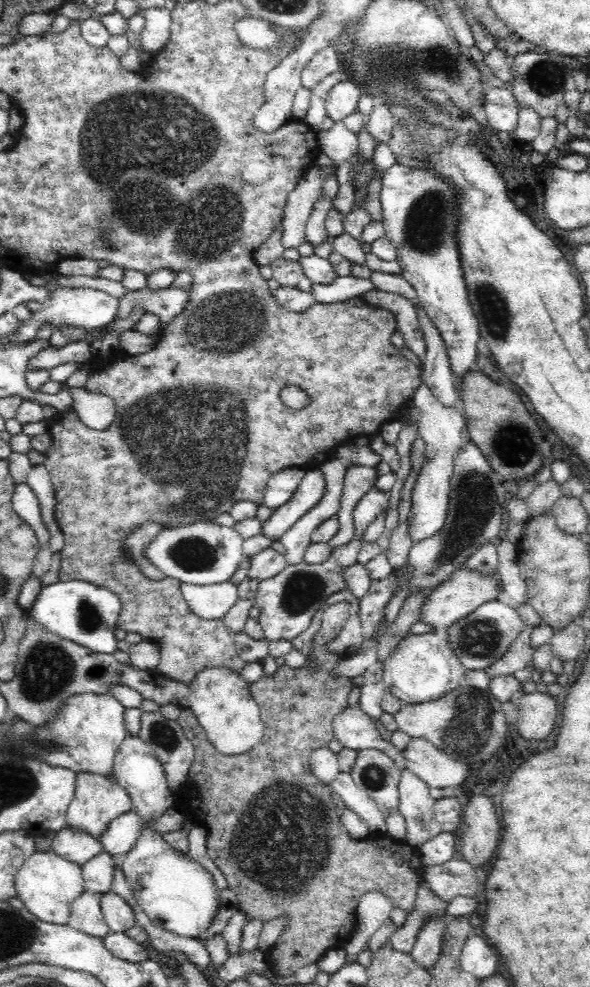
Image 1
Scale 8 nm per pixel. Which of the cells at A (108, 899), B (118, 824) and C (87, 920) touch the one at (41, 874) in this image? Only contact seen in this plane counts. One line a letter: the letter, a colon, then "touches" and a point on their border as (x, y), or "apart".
A: apart
B: apart
C: touches (71, 902)

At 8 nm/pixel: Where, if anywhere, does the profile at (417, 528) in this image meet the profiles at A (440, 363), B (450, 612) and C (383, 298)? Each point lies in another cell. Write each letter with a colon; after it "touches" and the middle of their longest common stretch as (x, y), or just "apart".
A: touches (431, 390)
B: apart
C: touches (411, 350)

